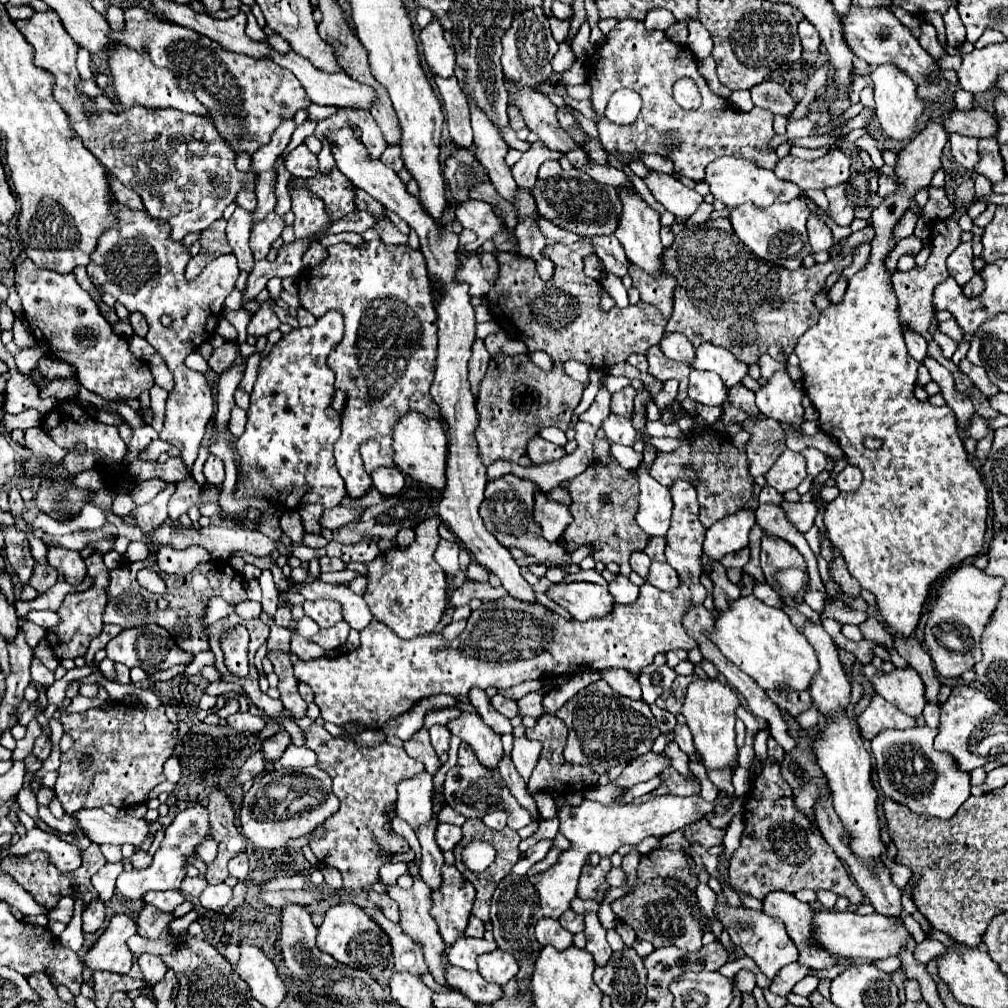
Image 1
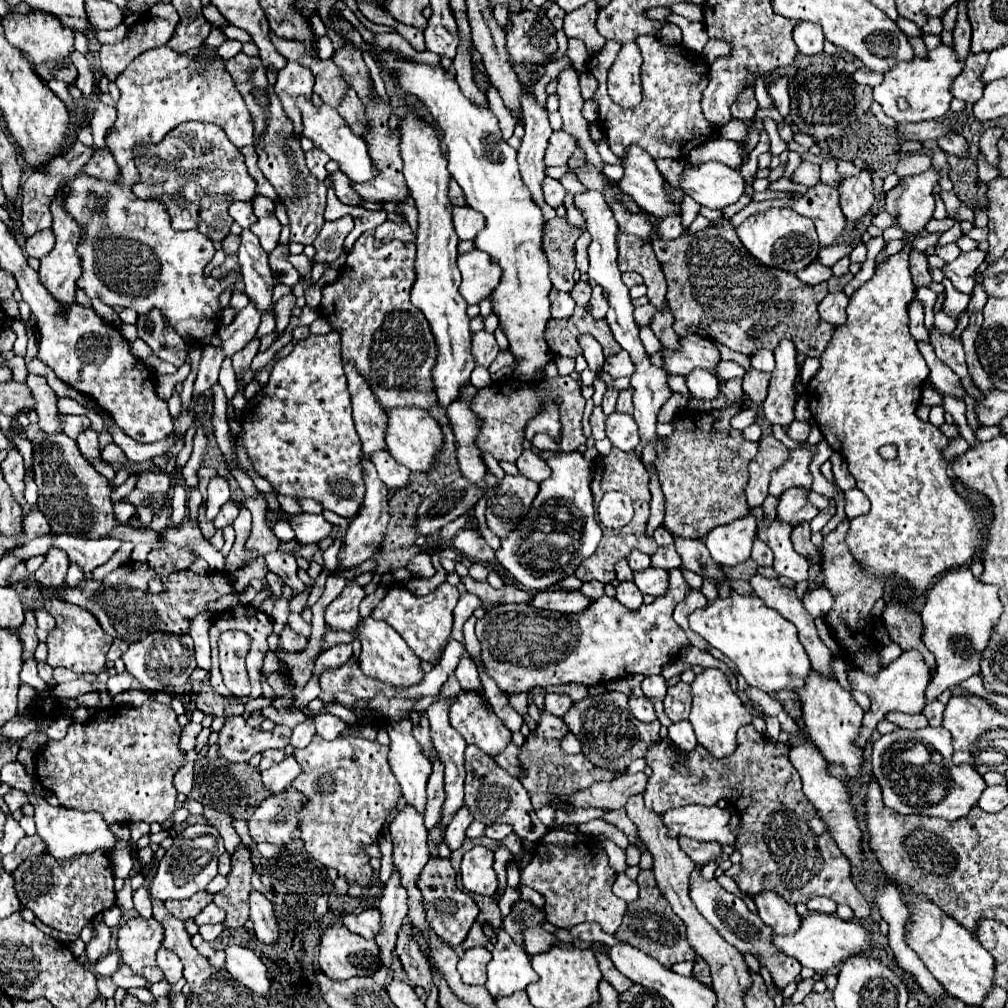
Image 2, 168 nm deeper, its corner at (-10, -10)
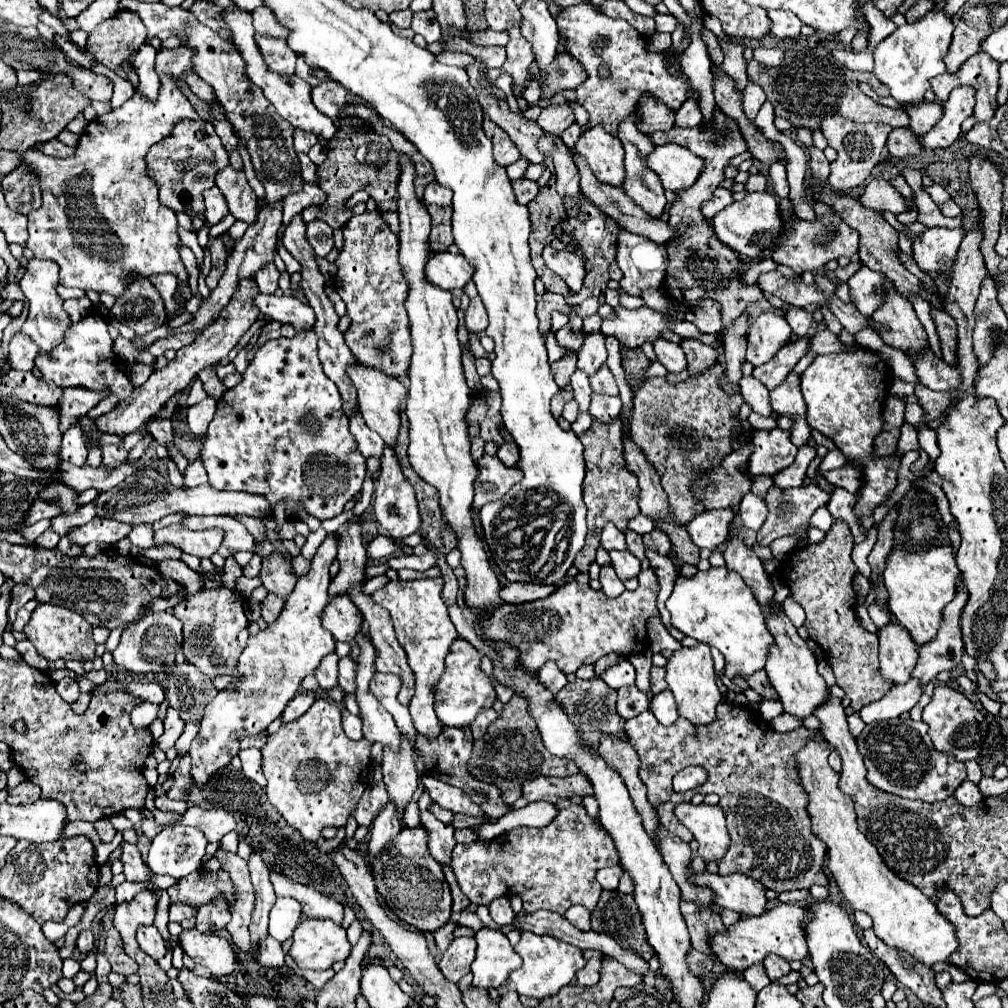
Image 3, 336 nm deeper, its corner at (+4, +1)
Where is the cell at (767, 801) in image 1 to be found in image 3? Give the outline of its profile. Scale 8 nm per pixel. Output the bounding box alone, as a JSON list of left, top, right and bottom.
[626,701,828,893]

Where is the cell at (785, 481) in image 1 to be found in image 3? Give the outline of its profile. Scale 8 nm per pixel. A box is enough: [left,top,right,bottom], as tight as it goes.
[750,429,798,475]

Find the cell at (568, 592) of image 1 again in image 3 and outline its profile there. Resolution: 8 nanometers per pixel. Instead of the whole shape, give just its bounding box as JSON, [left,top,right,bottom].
[500,583,554,605]

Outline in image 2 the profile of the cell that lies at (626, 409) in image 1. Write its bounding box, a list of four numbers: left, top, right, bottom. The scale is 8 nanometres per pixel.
[616,388,634,414]

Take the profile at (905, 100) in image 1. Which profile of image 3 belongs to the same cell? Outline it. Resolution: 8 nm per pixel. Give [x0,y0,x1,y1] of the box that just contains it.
[874,11,952,103]

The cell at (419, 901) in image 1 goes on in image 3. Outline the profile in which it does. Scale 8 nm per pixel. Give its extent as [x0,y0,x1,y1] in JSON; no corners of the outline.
[382,735,418,817]

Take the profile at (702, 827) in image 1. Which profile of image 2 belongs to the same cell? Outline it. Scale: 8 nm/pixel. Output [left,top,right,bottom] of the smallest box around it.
[680,838,722,864]

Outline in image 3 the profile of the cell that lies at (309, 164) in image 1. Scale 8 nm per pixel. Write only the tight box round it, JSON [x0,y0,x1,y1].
[294,129,318,153]

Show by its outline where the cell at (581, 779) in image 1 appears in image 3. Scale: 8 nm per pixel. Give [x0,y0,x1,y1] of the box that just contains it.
[470,695,578,805]

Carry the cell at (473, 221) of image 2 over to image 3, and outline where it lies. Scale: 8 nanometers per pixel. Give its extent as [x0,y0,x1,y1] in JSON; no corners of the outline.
[424,181,452,207]

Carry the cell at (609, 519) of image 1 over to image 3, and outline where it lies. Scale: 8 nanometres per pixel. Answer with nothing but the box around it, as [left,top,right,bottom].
[574,419,640,573]

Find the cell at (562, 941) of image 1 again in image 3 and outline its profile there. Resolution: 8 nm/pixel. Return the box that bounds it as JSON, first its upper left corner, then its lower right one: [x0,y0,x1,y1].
[488,897,514,927]

